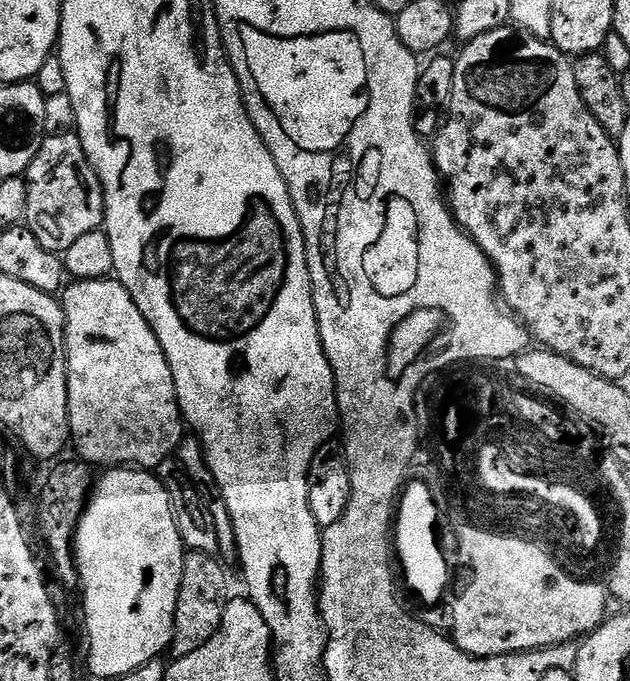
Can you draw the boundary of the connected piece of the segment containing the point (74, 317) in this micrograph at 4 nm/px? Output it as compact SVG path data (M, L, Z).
M115 278L107 280L78 280L69 283L62 292L62 307L64 310L64 361L68 363L68 430L74 448L76 444L75 455L92 466L104 464L103 467L105 469L123 468L125 466L141 470L159 469L161 462L169 459L176 449L180 447L180 441L186 435L186 425L178 406L174 374L170 370L168 359L154 334L154 330L146 322L142 310L138 310L134 298L130 298L127 288L123 288L119 280Z

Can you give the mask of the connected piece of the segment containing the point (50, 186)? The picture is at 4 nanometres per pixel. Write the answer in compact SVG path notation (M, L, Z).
M75 131L45 135L34 162L26 173L26 226L46 246L46 250L62 254L78 238L97 231L104 223L104 187L82 150Z

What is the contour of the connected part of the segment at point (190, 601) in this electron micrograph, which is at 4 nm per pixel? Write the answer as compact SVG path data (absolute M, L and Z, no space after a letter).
M189 551L185 555L182 586L178 594L178 606L170 645L173 657L179 658L186 654L194 654L194 650L198 650L198 646L210 642L210 638L218 630L226 603L224 591L228 588L228 580L224 577L223 566L225 567L216 556L208 556L205 552Z

